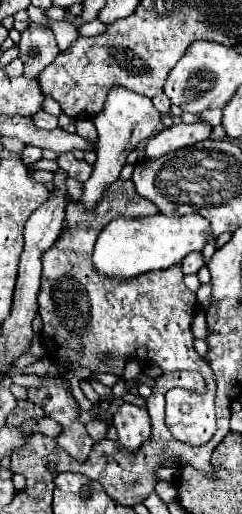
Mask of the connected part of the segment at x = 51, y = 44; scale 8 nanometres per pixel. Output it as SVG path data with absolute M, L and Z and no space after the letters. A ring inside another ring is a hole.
M32 23L26 31L22 31L20 59L24 61L26 77L38 77L38 73L58 57L58 53L60 49L54 33L48 27Z

